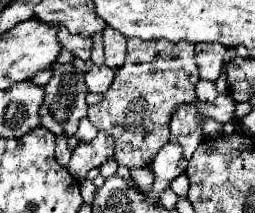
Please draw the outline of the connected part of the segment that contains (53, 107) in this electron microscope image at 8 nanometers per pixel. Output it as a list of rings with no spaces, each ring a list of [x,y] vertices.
[[[83,73],[53,75],[51,81],[43,85],[43,91],[45,97],[39,109],[41,125],[55,135],[75,135],[79,119],[83,119],[87,111],[87,87]]]

